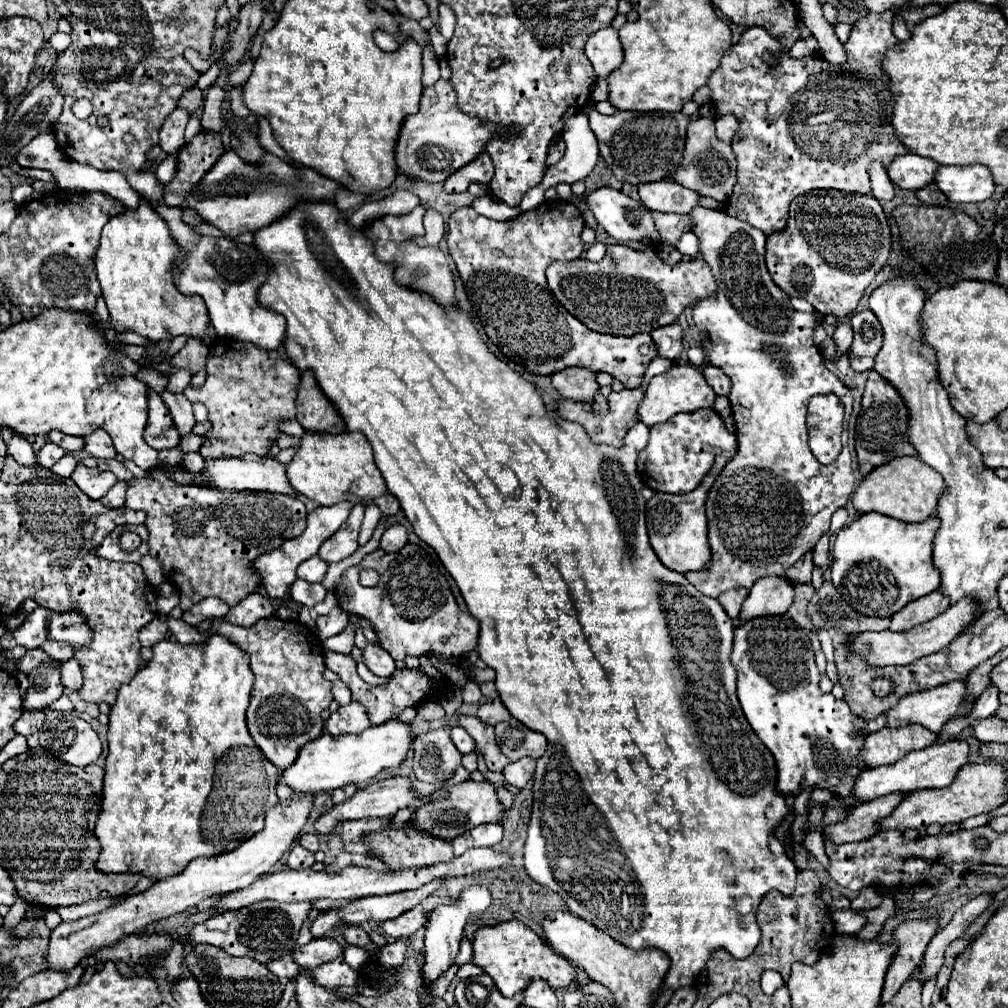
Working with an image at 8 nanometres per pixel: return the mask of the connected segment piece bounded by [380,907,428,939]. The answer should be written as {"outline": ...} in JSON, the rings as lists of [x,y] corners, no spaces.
{"outline":[[[414,907],[412,911],[406,911],[404,915],[392,921],[380,923],[380,931],[394,939],[404,939],[404,937],[410,937],[416,929],[420,929],[426,923],[428,923],[428,913],[422,911],[420,907]]]}

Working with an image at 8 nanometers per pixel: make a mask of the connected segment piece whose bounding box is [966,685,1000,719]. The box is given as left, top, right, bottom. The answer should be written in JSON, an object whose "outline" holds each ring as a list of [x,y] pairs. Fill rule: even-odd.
{"outline":[[[994,685],[988,687],[988,691],[984,691],[976,701],[972,711],[966,715],[968,719],[988,719],[994,715],[994,711],[998,709],[998,689]]]}

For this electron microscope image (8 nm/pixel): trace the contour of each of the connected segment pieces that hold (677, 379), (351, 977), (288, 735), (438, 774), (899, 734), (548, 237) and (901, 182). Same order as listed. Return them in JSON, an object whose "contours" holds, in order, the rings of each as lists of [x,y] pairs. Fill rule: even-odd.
{"contours":[[[[674,363],[672,369],[668,369],[662,375],[652,377],[652,381],[646,387],[646,395],[640,403],[640,421],[644,421],[648,427],[658,425],[668,421],[668,417],[676,413],[690,413],[702,407],[712,407],[714,405],[714,389],[708,385],[706,377],[702,375],[700,367],[694,367],[690,363]]],[[[338,957],[338,959],[330,961],[330,963],[324,963],[324,965],[316,967],[316,969],[312,969],[312,977],[314,977],[316,983],[320,983],[320,985],[324,985],[328,989],[334,989],[334,987],[342,987],[342,985],[354,987],[356,979],[358,979],[358,973],[352,971],[346,965],[344,957]]],[[[274,615],[274,619],[260,619],[260,623],[254,623],[252,627],[238,627],[216,619],[210,631],[200,635],[194,627],[182,623],[182,619],[168,617],[168,627],[178,643],[200,643],[210,633],[222,633],[250,655],[250,669],[256,675],[256,681],[246,711],[246,723],[256,745],[278,769],[290,767],[296,761],[300,747],[324,733],[320,713],[334,701],[332,683],[324,677],[322,641],[304,623],[282,621]]],[[[452,727],[428,729],[414,739],[414,775],[418,781],[438,785],[450,779],[452,771],[460,765],[460,751],[450,739]]],[[[906,725],[898,729],[880,729],[866,735],[864,747],[860,749],[860,759],[866,767],[892,765],[914,749],[930,747],[936,741],[936,733],[924,729],[922,725]]],[[[544,201],[540,207],[520,213],[520,217],[510,221],[494,221],[484,215],[478,215],[472,207],[460,207],[448,219],[446,241],[480,325],[484,327],[488,339],[500,349],[500,353],[508,361],[522,365],[528,373],[534,375],[554,375],[556,371],[568,367],[586,367],[596,373],[606,371],[618,381],[622,381],[626,389],[636,389],[642,385],[650,359],[656,357],[656,347],[652,337],[648,333],[638,333],[632,337],[614,337],[588,329],[554,299],[546,283],[544,271],[554,259],[578,259],[582,255],[584,251],[584,243],[580,239],[582,229],[584,229],[584,219],[580,211],[568,201],[562,203]],[[642,343],[650,347],[650,355],[640,353]]],[[[906,153],[888,165],[888,177],[902,189],[922,189],[934,181],[940,165],[928,157]]]]}

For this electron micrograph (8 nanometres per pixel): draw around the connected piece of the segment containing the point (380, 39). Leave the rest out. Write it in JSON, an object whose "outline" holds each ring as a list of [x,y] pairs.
{"outline":[[[376,31],[376,45],[382,49],[382,51],[396,51],[396,47],[400,45],[400,39],[394,39],[394,37],[390,37],[388,33],[384,33],[384,31]]]}

